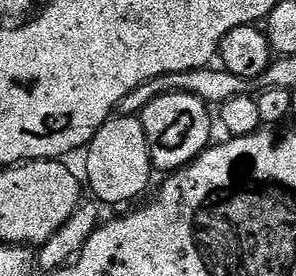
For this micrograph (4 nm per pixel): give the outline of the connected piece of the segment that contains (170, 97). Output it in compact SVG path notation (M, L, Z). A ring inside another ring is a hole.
M165 93L152 99L152 103L142 105L140 116L150 148L150 164L155 170L185 169L211 144L210 117L212 121L212 113L206 102L201 101L196 95Z

